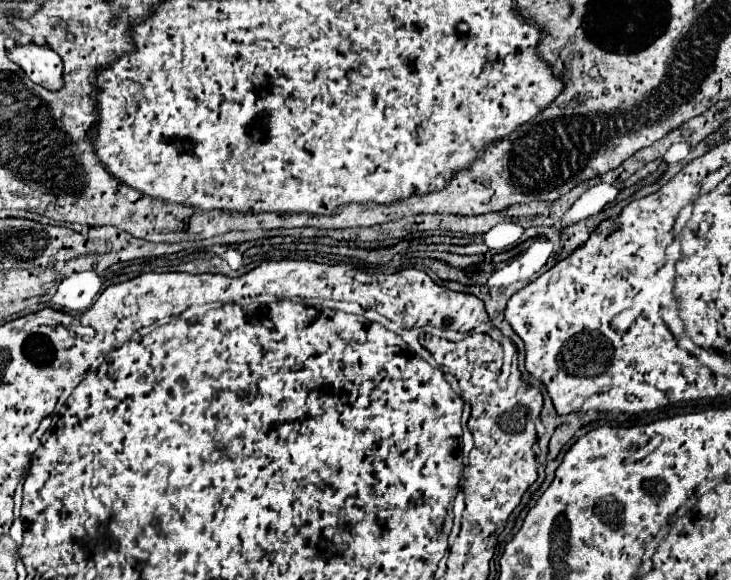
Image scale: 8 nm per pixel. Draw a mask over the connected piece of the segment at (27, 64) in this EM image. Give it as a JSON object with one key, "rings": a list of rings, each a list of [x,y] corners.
{"rings":[[[15,46],[9,52],[9,58],[27,74],[29,80],[41,84],[45,90],[63,88],[63,62],[49,46]]]}

